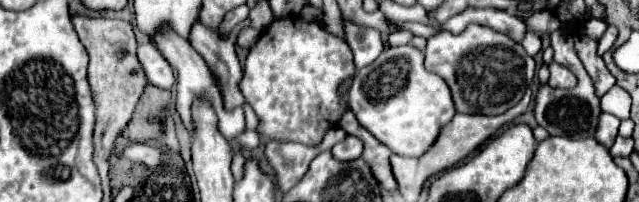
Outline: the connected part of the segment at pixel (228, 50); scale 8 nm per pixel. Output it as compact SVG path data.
M250 19L238 24L226 41L220 39L214 31L210 31L210 29L206 31L206 27L202 23L196 23L192 29L192 35L190 35L190 45L204 57L210 71L218 79L218 87L222 91L226 109L244 107L244 103L246 103L246 99L242 97L240 85L238 85L242 81L242 67L236 57L235 43L240 31L250 25Z

